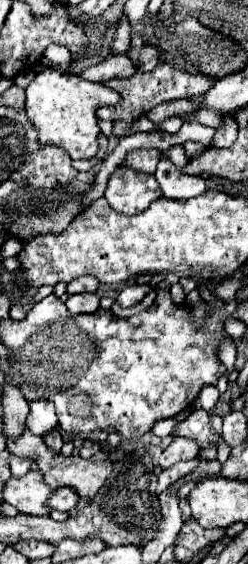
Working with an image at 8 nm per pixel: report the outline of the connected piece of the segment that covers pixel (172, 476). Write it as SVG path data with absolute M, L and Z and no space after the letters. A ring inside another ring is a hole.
M193 458L193 460L189 460L189 462L179 462L179 464L171 466L169 470L163 470L163 472L159 474L159 482L157 482L155 494L159 496L161 492L165 492L165 486L167 486L167 484L173 484L173 482L177 482L179 478L187 476L189 472L193 472L193 470L197 468L197 464L199 464L199 458Z

